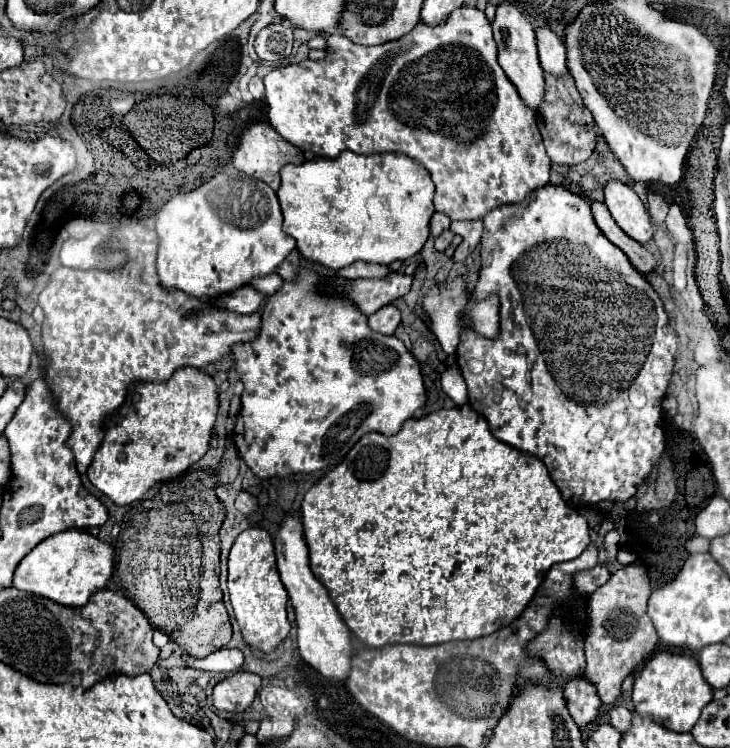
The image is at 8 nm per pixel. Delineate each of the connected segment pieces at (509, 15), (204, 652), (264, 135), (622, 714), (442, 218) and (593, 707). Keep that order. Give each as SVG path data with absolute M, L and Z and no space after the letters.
M499 4L493 20L493 36L499 48L499 64L509 76L509 80L515 84L517 92L523 96L523 102L537 110L537 106L543 100L545 80L543 80L543 68L537 58L537 44L535 44L535 32L531 22L513 6L513 4Z
M201 568L201 596L197 596L197 608L193 608L193 614L189 616L189 620L185 620L185 624L181 624L181 628L171 634L171 640L179 644L193 658L205 658L211 652L225 648L227 642L231 640L231 622L223 606L217 568Z
M255 122L255 124L247 126L247 128L243 130L243 134L241 134L239 148L237 148L237 152L233 154L233 166L235 166L239 172L243 172L243 174L247 174L247 176L251 176L251 178L263 180L263 182L269 184L273 190L279 188L279 170L281 170L281 166L285 166L285 164L289 164L289 162L291 162L291 164L301 164L301 162L305 162L305 158L303 158L303 154L301 154L299 148L295 148L295 146L289 144L289 142L285 142L285 140L271 128L271 124L267 124L267 122Z
M613 704L611 710L609 710L609 716L611 716L611 724L613 724L619 732L627 732L627 730L629 730L629 724L631 724L631 712L629 712L625 706Z
M435 212L435 214L433 214L433 218L431 218L431 236L433 236L433 238L435 238L435 236L439 236L443 230L447 230L447 228L449 228L449 224L451 224L451 220L449 220L445 214Z
M573 678L573 680L569 680L565 684L563 692L565 692L569 714L573 716L575 724L579 728L589 724L589 722L593 722L597 718L601 702L597 700L595 688L585 678Z

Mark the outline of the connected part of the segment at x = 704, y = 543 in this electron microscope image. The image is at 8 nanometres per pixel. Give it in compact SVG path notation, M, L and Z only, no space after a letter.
M695 536L687 542L687 550L689 552L709 552L709 540L701 538L701 536Z

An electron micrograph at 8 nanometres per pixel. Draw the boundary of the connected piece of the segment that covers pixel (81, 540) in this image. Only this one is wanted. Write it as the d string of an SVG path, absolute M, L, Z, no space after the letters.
M65 530L39 542L15 568L13 588L41 594L63 606L85 606L93 592L103 590L113 572L113 546L85 530Z

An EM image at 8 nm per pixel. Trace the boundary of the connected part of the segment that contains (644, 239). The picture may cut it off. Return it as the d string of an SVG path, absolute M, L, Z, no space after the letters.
M615 180L609 182L605 186L605 204L611 212L611 218L627 236L639 244L647 244L653 238L651 216L631 186Z

